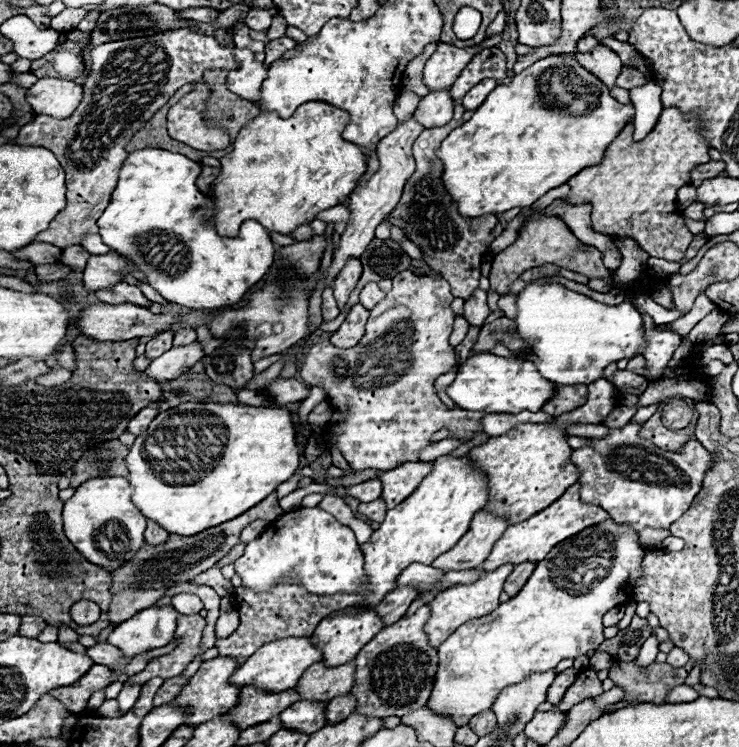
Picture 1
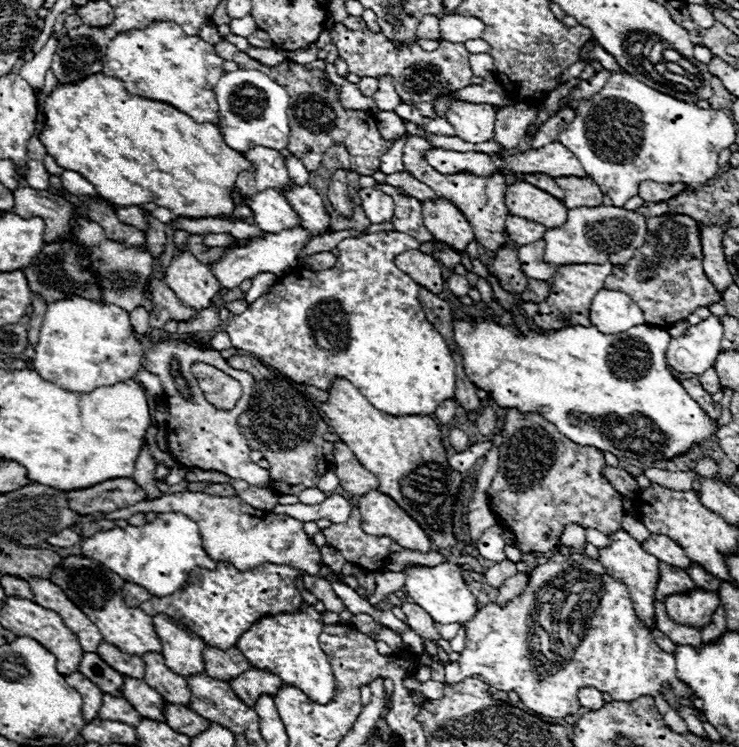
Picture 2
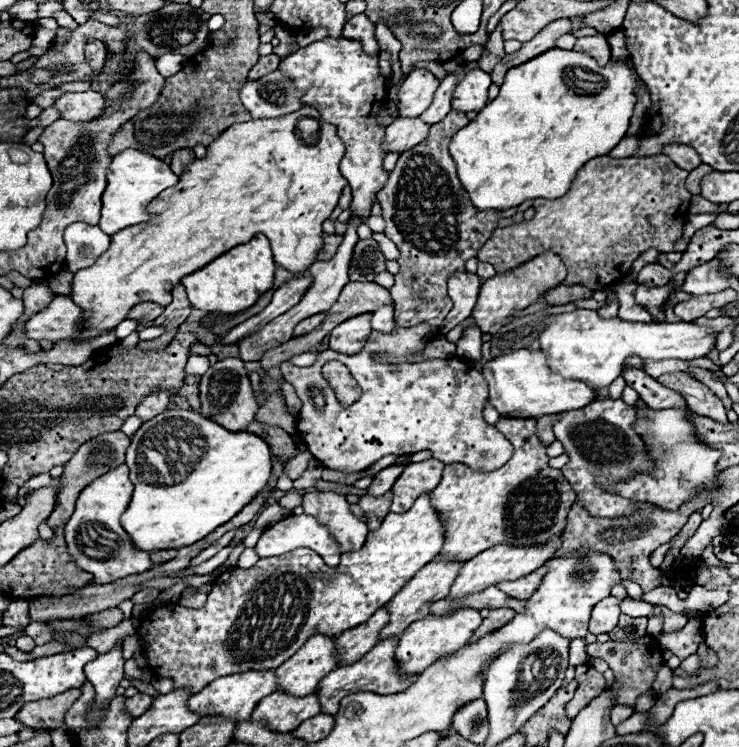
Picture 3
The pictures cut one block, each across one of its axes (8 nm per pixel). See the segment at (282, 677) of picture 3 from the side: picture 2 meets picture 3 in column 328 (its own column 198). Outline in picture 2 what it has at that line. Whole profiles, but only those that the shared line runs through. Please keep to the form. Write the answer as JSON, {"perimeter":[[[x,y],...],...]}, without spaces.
{"perimeter":[[[166,614],[152,616],[154,630],[162,644],[162,656],[164,662],[170,666],[170,670],[176,670],[180,676],[200,674],[204,672],[204,660],[202,660],[202,648],[204,642],[200,636],[184,630],[178,622],[168,618]]]}

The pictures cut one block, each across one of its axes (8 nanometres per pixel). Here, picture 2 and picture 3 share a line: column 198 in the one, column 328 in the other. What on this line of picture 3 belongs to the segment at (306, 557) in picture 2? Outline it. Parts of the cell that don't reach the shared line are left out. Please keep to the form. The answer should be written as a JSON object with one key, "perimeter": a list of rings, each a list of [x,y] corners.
{"perimeter":[[[312,492],[304,496],[304,514],[312,514],[318,522],[328,526],[340,552],[360,550],[366,542],[368,526],[356,518],[344,496],[334,492]]]}

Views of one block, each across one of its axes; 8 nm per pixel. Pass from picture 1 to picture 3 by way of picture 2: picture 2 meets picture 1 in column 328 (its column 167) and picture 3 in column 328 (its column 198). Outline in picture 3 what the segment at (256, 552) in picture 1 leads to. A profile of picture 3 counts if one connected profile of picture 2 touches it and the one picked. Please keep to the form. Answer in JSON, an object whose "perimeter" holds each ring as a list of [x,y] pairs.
{"perimeter":[[[288,516],[264,530],[256,544],[260,558],[280,556],[296,548],[314,550],[330,568],[336,568],[340,562],[338,544],[332,540],[326,526],[318,524],[312,516]]]}

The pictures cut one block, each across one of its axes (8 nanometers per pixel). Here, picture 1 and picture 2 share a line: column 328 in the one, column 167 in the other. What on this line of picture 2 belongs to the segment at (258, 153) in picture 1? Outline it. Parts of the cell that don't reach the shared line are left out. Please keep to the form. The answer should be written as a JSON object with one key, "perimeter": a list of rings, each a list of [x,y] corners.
{"perimeter":[[[102,72],[70,84],[56,84],[44,102],[44,128],[40,142],[58,166],[84,176],[96,192],[118,206],[142,206],[154,202],[184,218],[216,218],[234,210],[230,190],[240,170],[252,170],[242,152],[224,144],[214,124],[198,124],[170,104],[144,100],[126,92],[122,80]]]}

